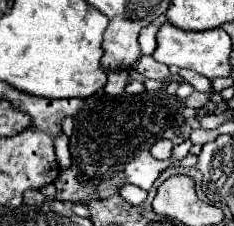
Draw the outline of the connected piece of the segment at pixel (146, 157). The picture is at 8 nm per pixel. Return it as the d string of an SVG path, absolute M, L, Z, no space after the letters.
M141 151L141 153L135 155L135 159L133 159L131 163L127 163L127 167L125 167L127 183L137 185L137 187L141 187L141 189L151 189L153 181L159 177L159 173L172 163L173 161L171 159L155 159L149 151Z

